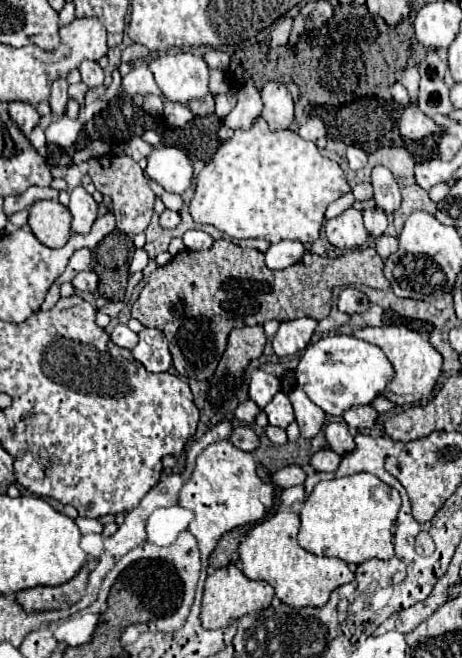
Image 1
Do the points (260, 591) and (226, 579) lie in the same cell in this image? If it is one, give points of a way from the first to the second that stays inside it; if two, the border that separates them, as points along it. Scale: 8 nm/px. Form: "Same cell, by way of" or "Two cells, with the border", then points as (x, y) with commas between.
Same cell, by way of (244, 586)

